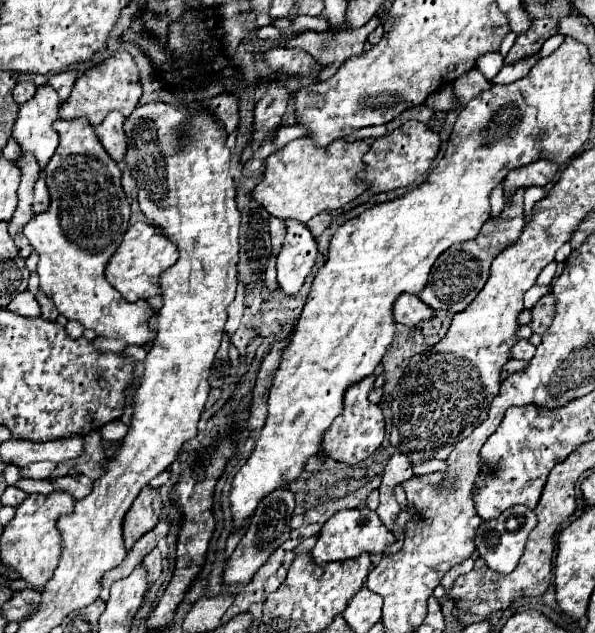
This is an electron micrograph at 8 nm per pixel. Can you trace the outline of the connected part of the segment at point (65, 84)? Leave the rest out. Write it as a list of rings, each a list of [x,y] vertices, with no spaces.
[[[62,71],[62,73],[52,75],[48,79],[48,85],[52,85],[56,89],[56,93],[60,95],[60,101],[66,101],[74,87],[74,81],[76,81],[76,71]]]

